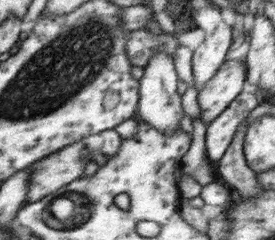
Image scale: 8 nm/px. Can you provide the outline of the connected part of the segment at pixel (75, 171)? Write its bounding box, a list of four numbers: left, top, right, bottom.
[30,143,89,201]

